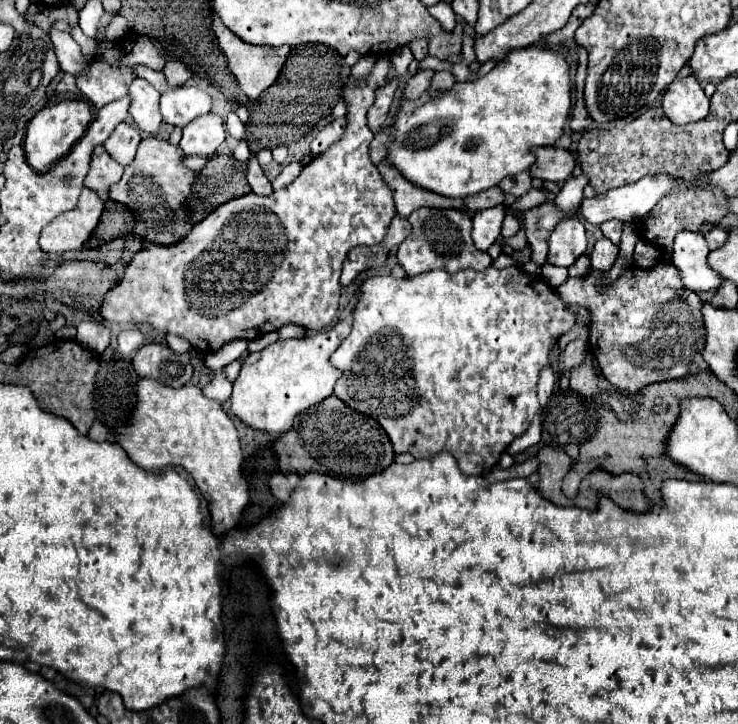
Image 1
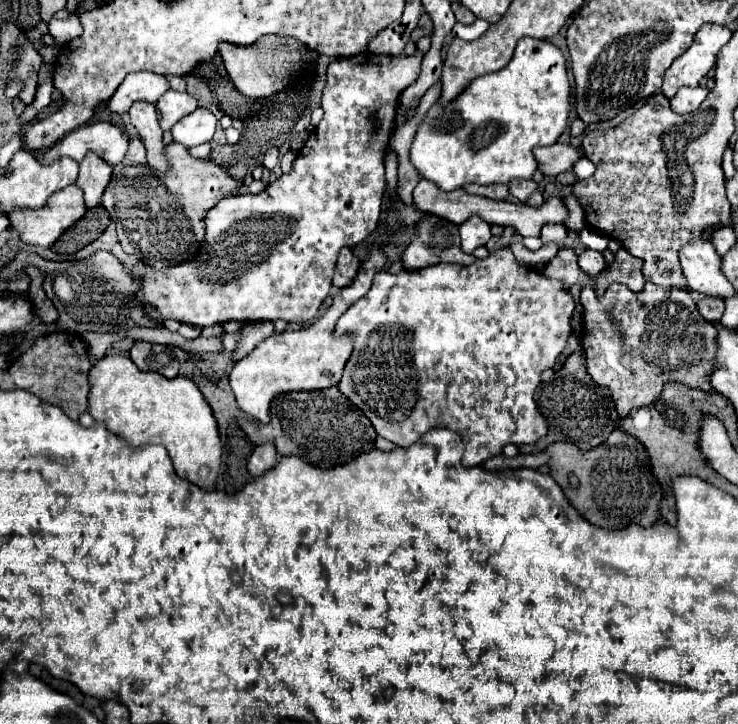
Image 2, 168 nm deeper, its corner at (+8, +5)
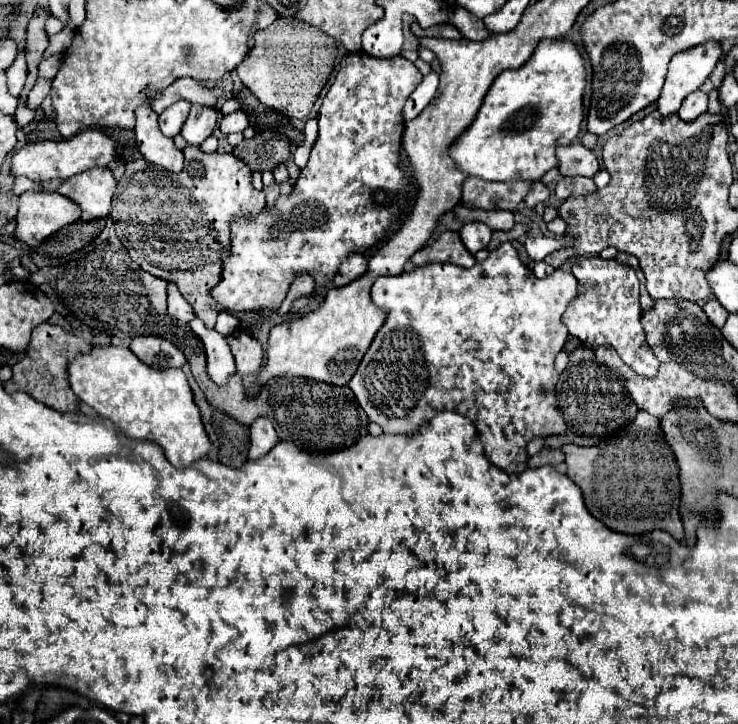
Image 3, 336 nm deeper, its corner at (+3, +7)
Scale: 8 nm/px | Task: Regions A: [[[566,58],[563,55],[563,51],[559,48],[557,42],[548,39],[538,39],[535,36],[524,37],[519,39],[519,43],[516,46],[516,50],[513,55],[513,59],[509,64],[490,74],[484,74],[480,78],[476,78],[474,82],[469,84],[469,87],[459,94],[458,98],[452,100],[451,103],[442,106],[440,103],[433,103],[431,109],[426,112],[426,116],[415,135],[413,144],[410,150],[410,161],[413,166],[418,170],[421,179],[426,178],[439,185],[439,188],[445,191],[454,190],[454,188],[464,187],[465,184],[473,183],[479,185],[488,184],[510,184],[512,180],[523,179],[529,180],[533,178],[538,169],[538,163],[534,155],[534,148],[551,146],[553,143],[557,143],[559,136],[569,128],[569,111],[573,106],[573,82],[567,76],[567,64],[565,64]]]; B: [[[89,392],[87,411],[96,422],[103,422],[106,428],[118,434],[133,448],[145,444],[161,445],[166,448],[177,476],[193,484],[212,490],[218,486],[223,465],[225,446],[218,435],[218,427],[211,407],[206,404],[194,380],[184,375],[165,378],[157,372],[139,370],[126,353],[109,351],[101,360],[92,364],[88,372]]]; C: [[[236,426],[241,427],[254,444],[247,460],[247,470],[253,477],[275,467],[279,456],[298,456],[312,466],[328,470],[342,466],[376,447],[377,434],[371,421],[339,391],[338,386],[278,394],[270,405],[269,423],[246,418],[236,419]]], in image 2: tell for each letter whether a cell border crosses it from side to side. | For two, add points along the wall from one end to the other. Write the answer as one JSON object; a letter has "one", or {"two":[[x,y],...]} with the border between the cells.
{"A":"one","B":"one","C":{"two":[[254,445],[271,442],[279,455]]}}

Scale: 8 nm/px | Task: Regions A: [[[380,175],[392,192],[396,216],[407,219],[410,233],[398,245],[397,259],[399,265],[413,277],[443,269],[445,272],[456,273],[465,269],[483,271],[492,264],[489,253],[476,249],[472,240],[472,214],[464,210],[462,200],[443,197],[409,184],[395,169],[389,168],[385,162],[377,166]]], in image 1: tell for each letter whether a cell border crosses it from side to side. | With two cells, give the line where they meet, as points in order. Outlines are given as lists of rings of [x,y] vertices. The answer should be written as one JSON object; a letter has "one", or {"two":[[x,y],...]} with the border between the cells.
{"A":{"two":[[463,210],[456,207],[437,208],[423,206],[415,208],[408,215],[407,219]]}}

